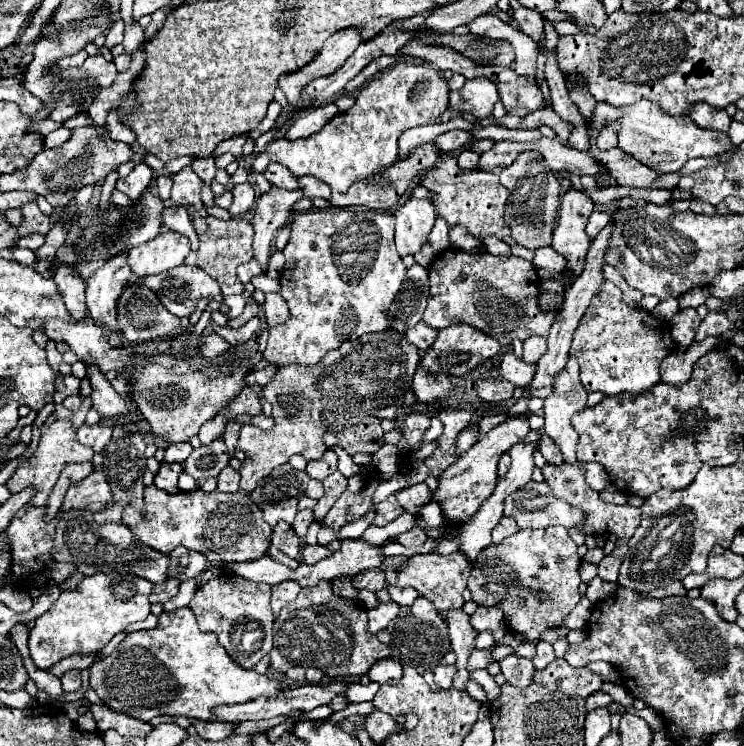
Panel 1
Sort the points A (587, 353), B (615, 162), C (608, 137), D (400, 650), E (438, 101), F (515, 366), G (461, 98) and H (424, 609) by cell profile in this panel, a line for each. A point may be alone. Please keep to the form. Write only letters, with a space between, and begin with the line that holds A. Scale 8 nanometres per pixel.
A
B
C
D H
E
F
G

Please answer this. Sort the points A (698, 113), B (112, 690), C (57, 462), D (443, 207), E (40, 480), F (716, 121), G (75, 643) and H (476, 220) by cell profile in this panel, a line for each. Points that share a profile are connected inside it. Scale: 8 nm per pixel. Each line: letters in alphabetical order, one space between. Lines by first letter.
A F
B
C E
D H
G

